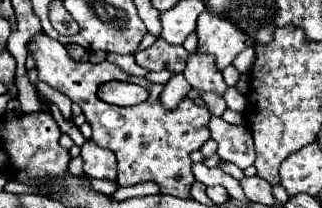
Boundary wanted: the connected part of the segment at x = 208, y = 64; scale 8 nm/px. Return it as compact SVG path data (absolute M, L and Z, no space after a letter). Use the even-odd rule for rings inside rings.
M202 52L188 54L184 78L196 90L214 90L218 94L224 94L228 88L222 78L222 72L216 66L216 58Z

